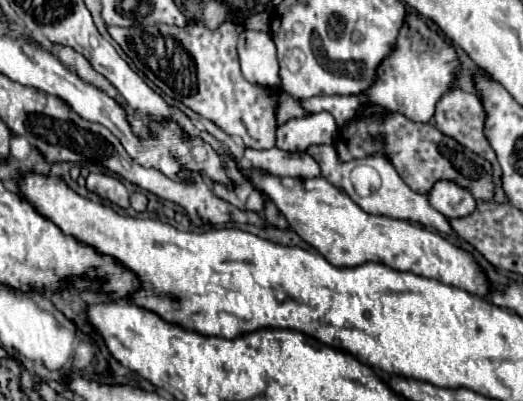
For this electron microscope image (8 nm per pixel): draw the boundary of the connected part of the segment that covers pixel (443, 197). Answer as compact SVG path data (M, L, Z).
M437 182L429 192L429 204L445 218L465 218L475 210L475 198L453 182Z

